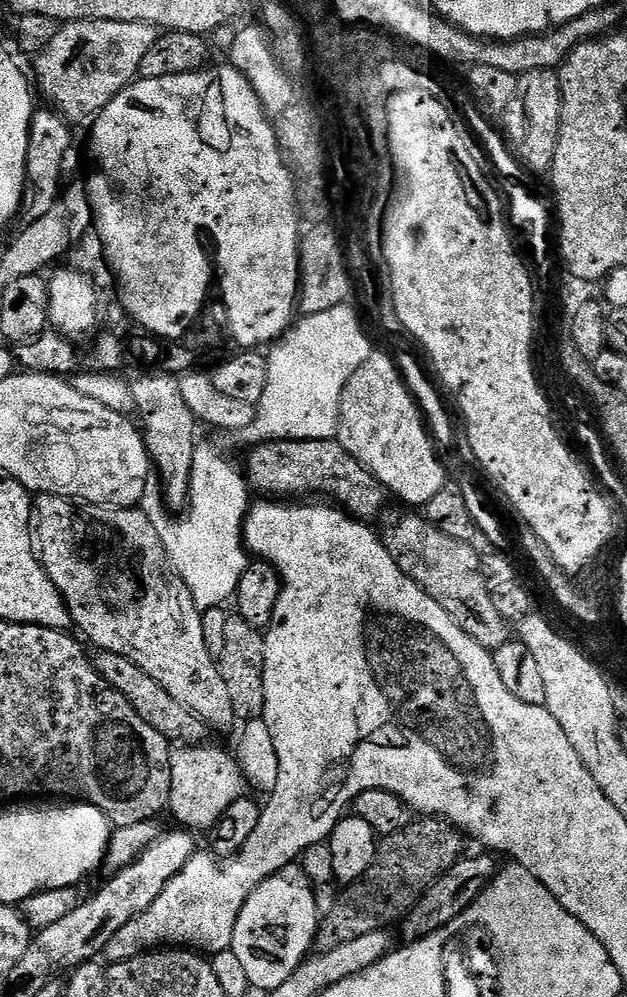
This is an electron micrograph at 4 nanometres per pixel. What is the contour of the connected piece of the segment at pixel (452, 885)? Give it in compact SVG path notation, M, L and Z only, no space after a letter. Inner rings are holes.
M492 854L484 855L488 856L465 855L454 867L446 870L446 874L442 874L442 878L438 878L429 886L426 894L422 894L422 898L408 911L402 921L405 941L421 940L442 930L442 926L450 926L450 922L454 922L454 918L458 918L458 914L462 914L462 910L466 910L476 901L480 891L492 881L498 871L497 857Z

